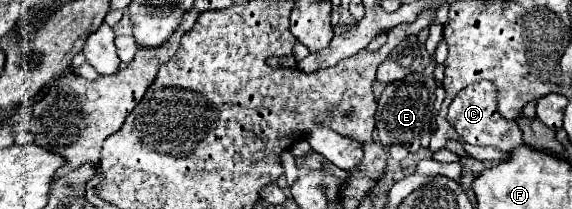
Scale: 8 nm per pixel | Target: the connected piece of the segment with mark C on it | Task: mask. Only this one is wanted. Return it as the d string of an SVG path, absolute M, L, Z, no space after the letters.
M480 81L480 83L474 83L466 89L462 89L456 99L450 103L450 109L448 109L448 121L450 125L458 131L458 135L462 135L466 139L466 143L470 145L492 145L500 151L512 151L516 149L518 145L522 145L522 133L520 133L520 127L516 121L506 121L498 115L498 109L496 109L496 87L494 83L490 81Z

